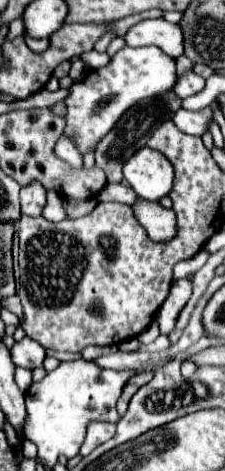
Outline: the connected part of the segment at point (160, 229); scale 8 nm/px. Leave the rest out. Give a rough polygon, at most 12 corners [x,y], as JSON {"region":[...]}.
{"region":[[136,197],[132,211],[154,241],[176,235],[176,215]]}

